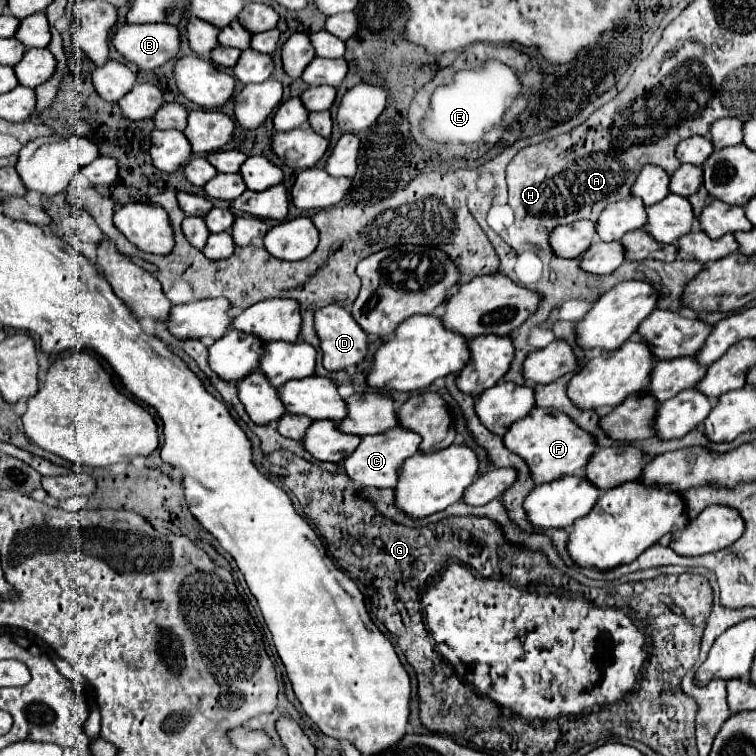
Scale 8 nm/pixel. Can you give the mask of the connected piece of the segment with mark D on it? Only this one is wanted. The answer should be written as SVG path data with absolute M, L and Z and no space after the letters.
M328 305L316 311L316 333L322 341L324 367L340 371L358 365L368 355L368 333L352 319L342 305Z

